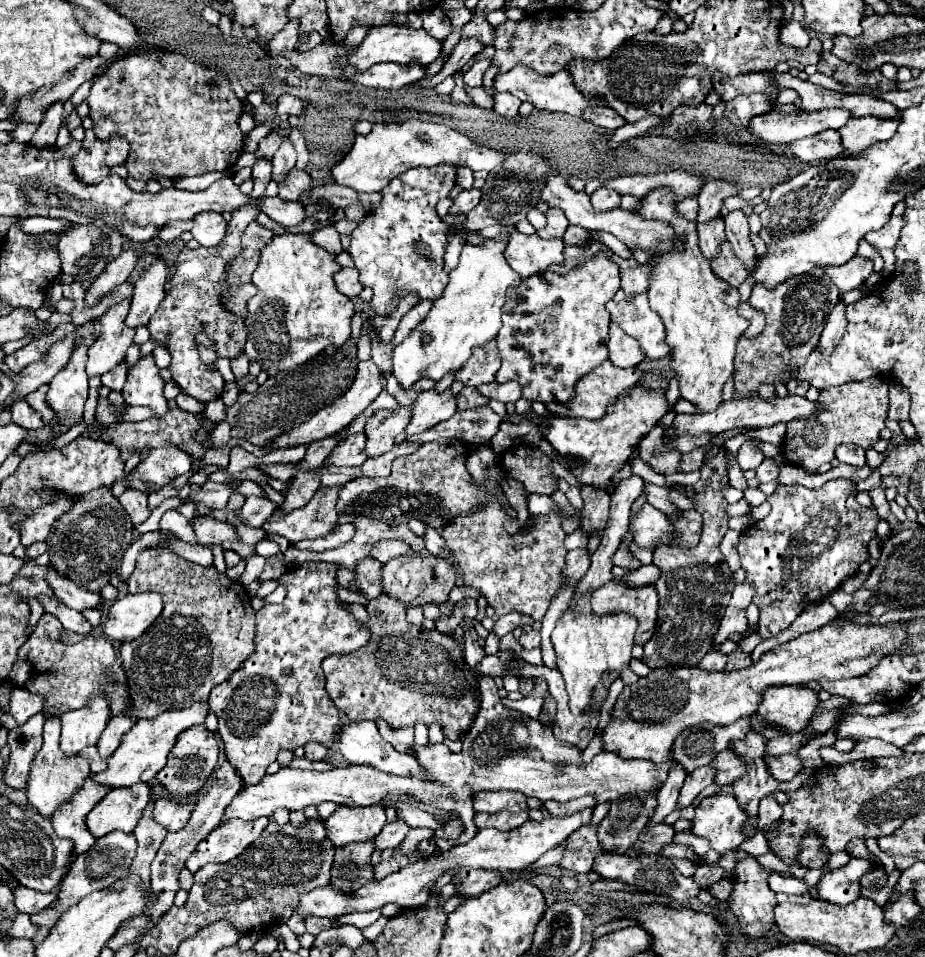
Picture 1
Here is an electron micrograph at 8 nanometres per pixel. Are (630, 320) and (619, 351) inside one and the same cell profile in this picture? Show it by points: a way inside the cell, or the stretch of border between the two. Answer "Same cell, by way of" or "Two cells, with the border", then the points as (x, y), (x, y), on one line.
Two cells, with the border (611, 322), (617, 323), (618, 327), (626, 335), (636, 339), (645, 357)

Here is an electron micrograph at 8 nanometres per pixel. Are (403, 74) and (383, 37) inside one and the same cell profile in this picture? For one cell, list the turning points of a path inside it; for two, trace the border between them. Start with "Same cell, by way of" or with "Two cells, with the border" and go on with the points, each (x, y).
Two cells, with the border (357, 78), (362, 73), (368, 72), (368, 69), (371, 69), (374, 65), (385, 62), (397, 64), (420, 62), (421, 64), (428, 65)

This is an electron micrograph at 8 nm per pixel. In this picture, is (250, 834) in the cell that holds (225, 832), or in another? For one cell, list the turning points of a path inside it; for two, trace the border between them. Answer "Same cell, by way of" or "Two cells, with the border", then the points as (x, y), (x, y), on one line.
Same cell, by way of (238, 833)

